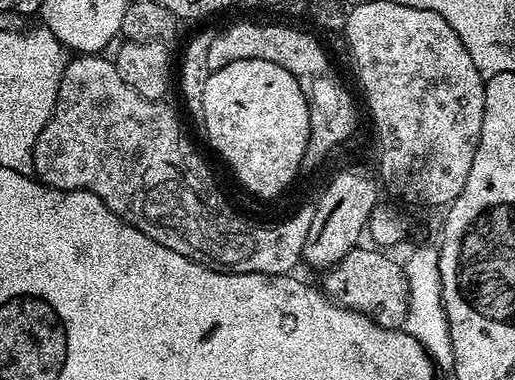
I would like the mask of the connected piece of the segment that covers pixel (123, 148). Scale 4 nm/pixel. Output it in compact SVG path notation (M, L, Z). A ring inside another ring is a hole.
M99 54L72 57L61 76L61 88L55 101L55 110L45 124L41 136L37 136L37 144L33 148L34 177L38 181L44 182L46 186L52 186L58 190L93 192L93 196L97 196L111 211L117 216L121 216L121 220L125 220L130 226L135 226L141 232L145 232L145 236L157 240L157 244L165 244L165 248L173 248L173 252L181 252L181 256L185 256L205 268L213 268L222 274L291 274L294 266L303 262L303 249L305 240L309 236L309 224L315 215L314 209L299 210L292 218L287 218L284 222L275 222L272 226L267 222L254 222L253 219L238 214L227 203L226 196L219 191L219 186L215 183L215 178L211 175L206 160L195 151L195 146L187 139L187 134L183 131L178 116L166 106L167 104L166 101L154 102L133 92L133 88L129 88L129 84L125 84L125 80L121 80L121 72L117 72L115 63L110 57Z

